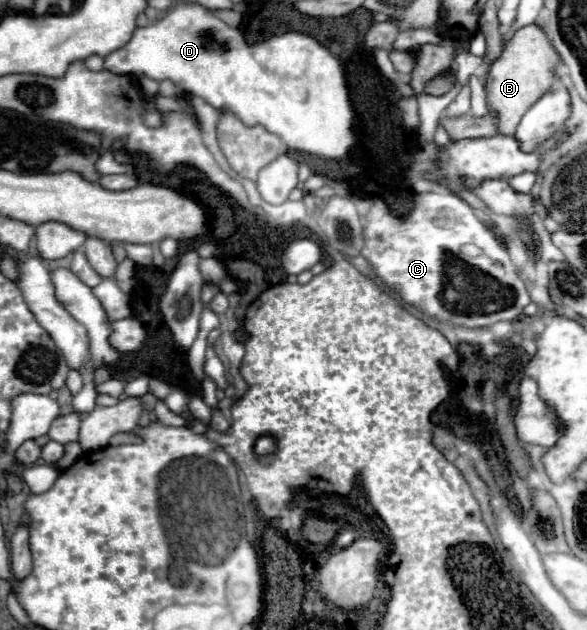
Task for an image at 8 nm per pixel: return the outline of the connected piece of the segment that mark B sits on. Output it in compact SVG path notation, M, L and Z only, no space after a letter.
M535 23L521 27L519 31L515 31L515 35L507 41L501 57L491 65L489 75L487 75L487 105L493 107L493 111L497 111L501 123L497 123L497 127L501 127L499 133L503 135L513 135L521 117L527 113L527 109L541 97L545 95L555 77L557 77L557 65L559 65L559 55L551 45L551 39L547 37L547 33L537 27Z

